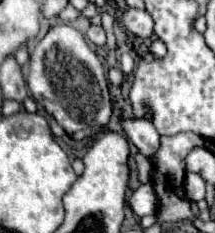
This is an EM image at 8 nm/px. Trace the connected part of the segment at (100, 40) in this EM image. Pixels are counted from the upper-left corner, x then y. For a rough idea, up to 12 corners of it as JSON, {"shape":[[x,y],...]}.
{"shape":[[91,25],[87,39],[97,47],[105,45],[103,27]]}

